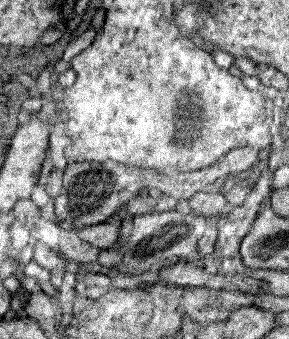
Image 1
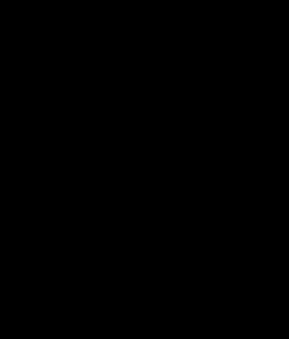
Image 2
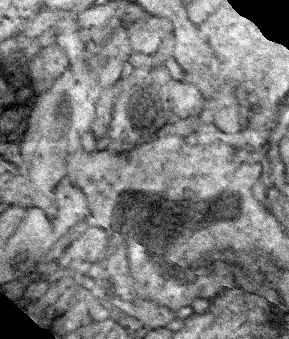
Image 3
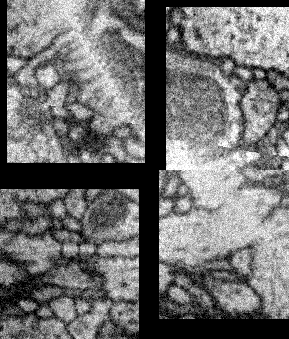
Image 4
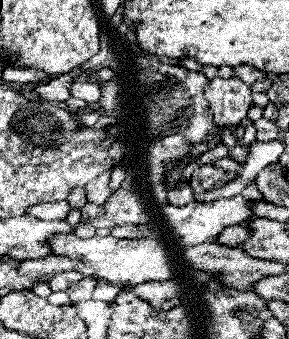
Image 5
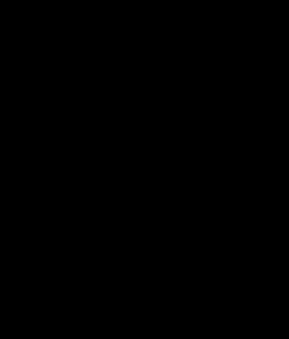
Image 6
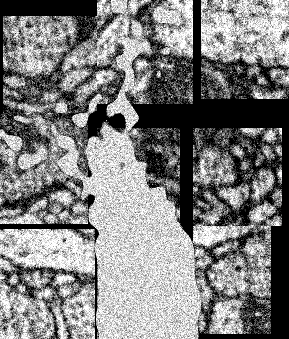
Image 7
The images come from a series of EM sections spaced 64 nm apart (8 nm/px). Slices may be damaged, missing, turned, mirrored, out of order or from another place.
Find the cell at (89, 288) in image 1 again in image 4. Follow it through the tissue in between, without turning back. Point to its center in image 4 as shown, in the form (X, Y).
(133, 319)

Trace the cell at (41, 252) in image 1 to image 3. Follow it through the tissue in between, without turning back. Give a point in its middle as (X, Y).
(92, 35)

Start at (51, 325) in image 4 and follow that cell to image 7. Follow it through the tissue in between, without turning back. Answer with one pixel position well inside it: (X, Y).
(21, 326)

